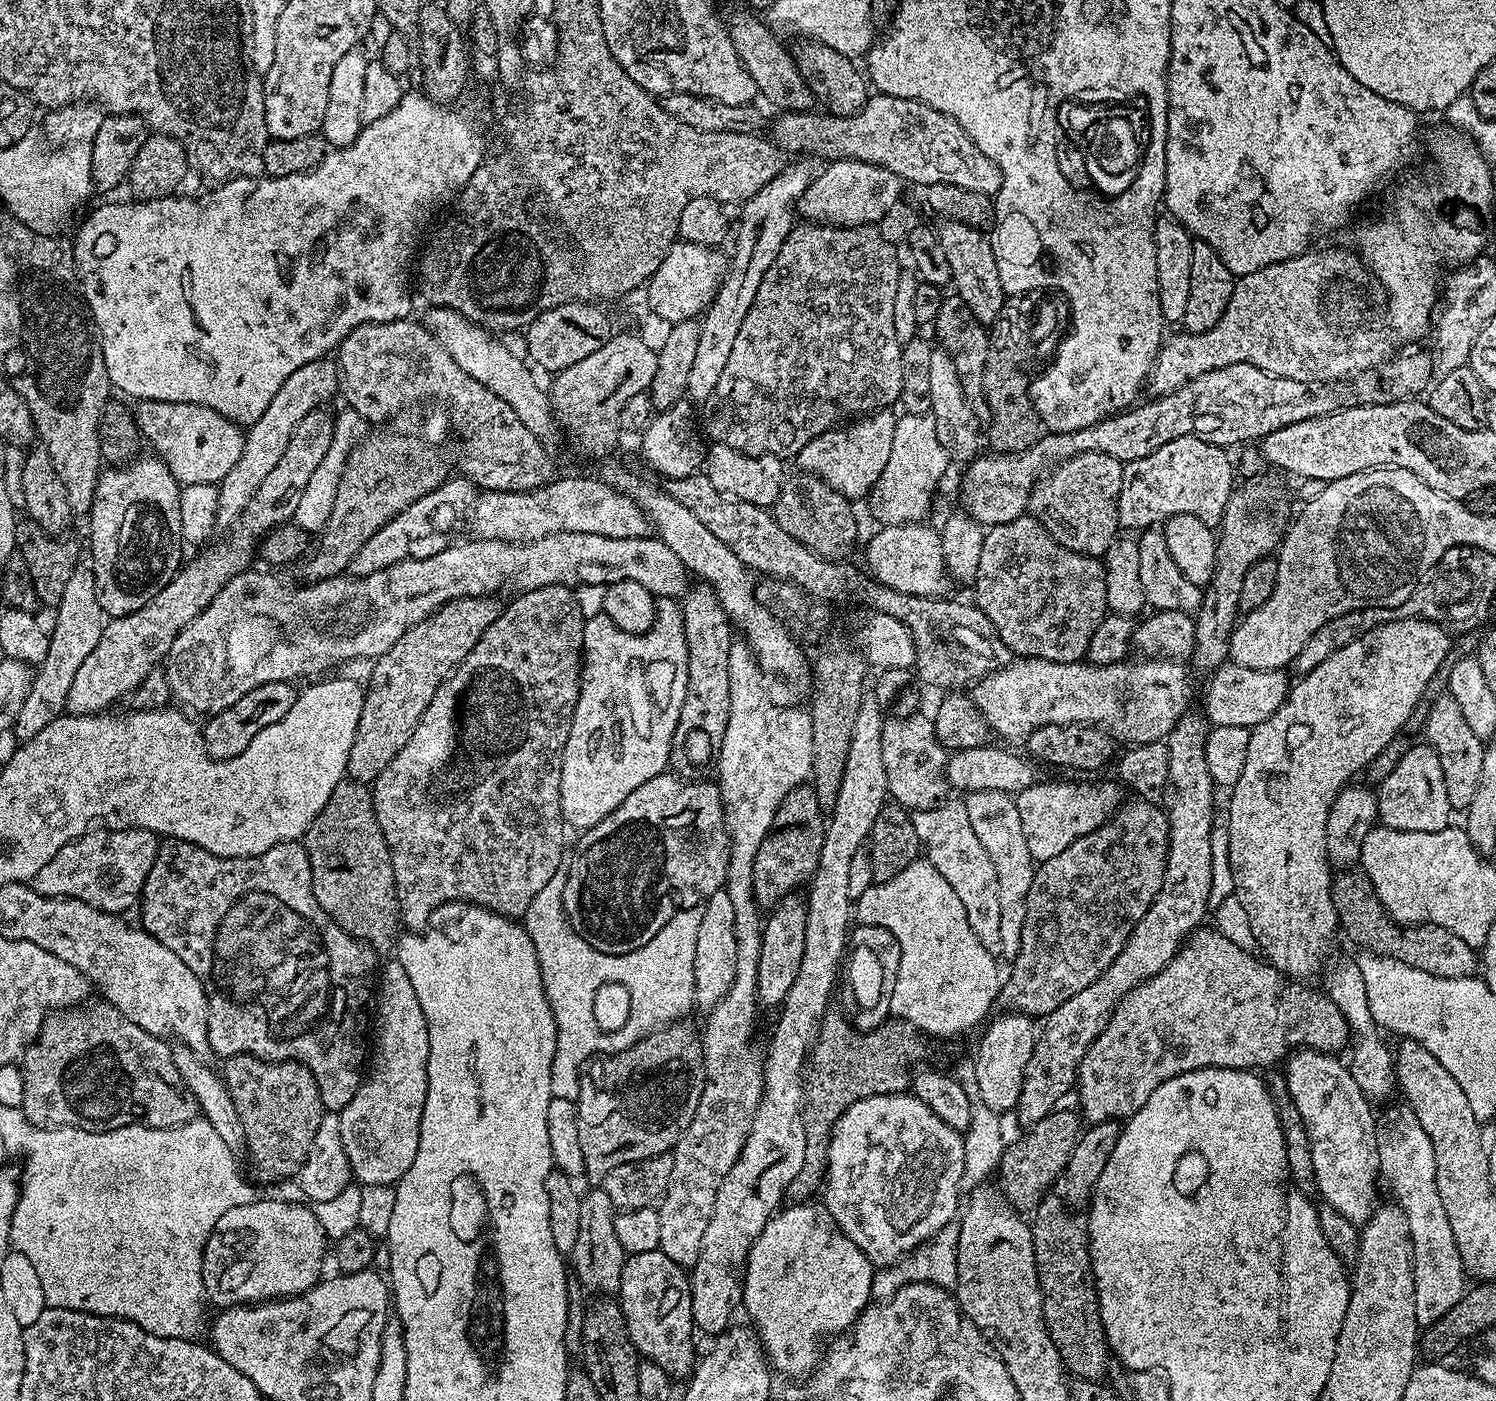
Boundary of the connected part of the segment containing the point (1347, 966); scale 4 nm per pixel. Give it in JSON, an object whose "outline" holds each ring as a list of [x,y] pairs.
{"outline":[[[1340,960],[1336,965],[1333,963],[1327,969],[1326,977],[1326,995],[1340,1007],[1345,1017],[1348,1019],[1348,1027],[1354,1033],[1356,1040],[1356,1049],[1352,1052],[1352,1060],[1350,1059],[1350,1067],[1352,1069],[1352,1077],[1354,1082],[1358,1082],[1358,1090],[1362,1090],[1362,1094],[1370,1102],[1376,1100],[1387,1101],[1393,1091],[1398,1088],[1396,1079],[1396,1069],[1394,1067],[1394,1052],[1388,1044],[1383,1040],[1382,1029],[1374,1022],[1374,1014],[1370,1014],[1370,1006],[1366,998],[1366,982],[1362,978],[1362,970],[1359,963],[1353,960]]]}

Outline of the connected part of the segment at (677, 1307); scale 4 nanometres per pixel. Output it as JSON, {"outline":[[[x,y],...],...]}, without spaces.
{"outline":[[[659,1250],[631,1254],[625,1259],[618,1303],[626,1318],[628,1333],[637,1353],[652,1360],[673,1378],[691,1377],[698,1363],[697,1329],[692,1323],[692,1286],[690,1276]]]}

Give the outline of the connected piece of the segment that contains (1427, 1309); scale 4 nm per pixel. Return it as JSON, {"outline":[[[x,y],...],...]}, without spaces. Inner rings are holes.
{"outline":[[[1406,1102],[1399,1103],[1389,1103],[1387,1105],[1389,1108],[1376,1116],[1378,1162],[1383,1183],[1388,1183],[1393,1196],[1391,1199],[1396,1207],[1402,1210],[1408,1223],[1408,1237],[1412,1243],[1412,1269],[1414,1270],[1414,1314],[1417,1325],[1427,1326],[1438,1322],[1464,1296],[1466,1273],[1462,1258],[1458,1254],[1458,1246],[1454,1242],[1454,1230],[1450,1230],[1450,1218],[1446,1218],[1446,1206],[1442,1206],[1442,1198],[1438,1198],[1434,1142],[1430,1142],[1426,1130],[1422,1130],[1422,1122],[1418,1122],[1418,1114],[1414,1114],[1414,1110]]]}

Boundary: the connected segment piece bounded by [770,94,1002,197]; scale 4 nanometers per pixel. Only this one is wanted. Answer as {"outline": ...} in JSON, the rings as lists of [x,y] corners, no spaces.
{"outline":[[[883,94],[869,95],[868,101],[861,106],[853,116],[834,116],[823,114],[819,116],[816,110],[808,112],[785,112],[781,111],[772,124],[771,139],[785,153],[800,152],[796,154],[807,154],[809,157],[821,156],[824,162],[834,160],[857,160],[867,164],[877,164],[886,170],[890,170],[901,181],[916,186],[927,186],[929,184],[949,184],[950,186],[962,186],[962,190],[974,190],[978,194],[986,194],[995,197],[1002,186],[1002,170],[944,112],[934,110],[930,105],[920,100],[910,98],[894,98]]]}

